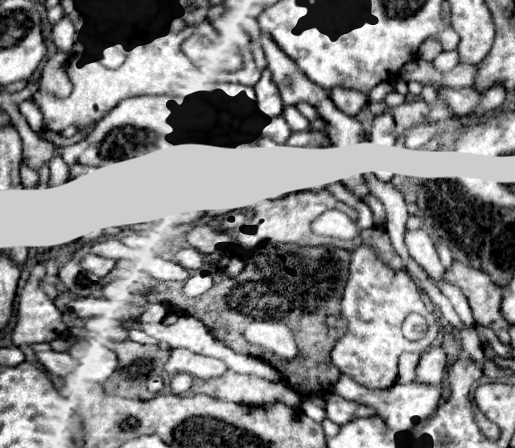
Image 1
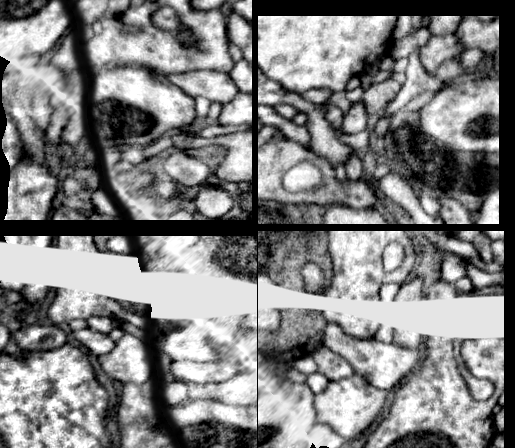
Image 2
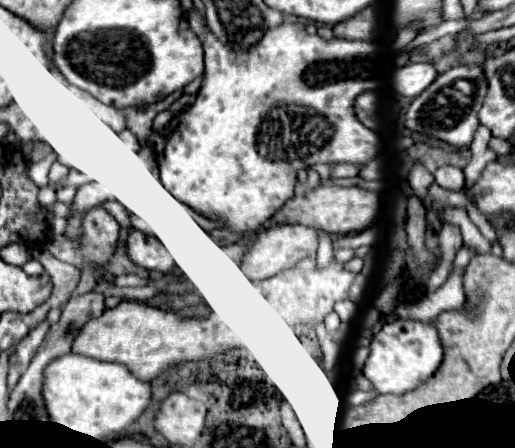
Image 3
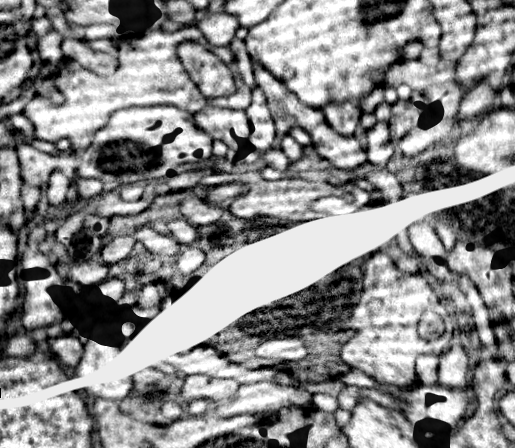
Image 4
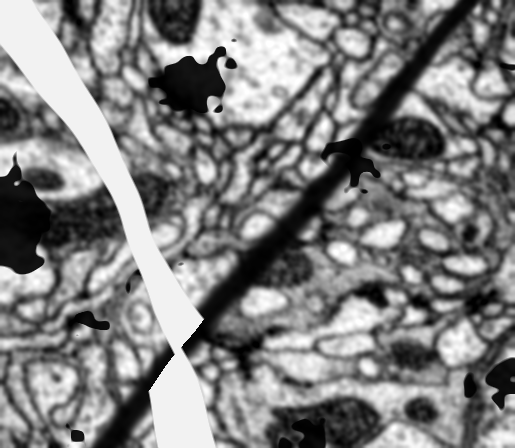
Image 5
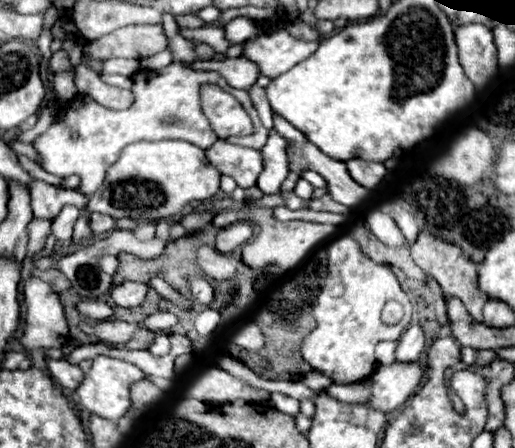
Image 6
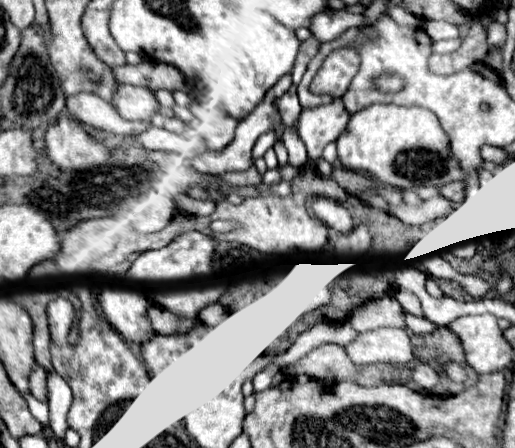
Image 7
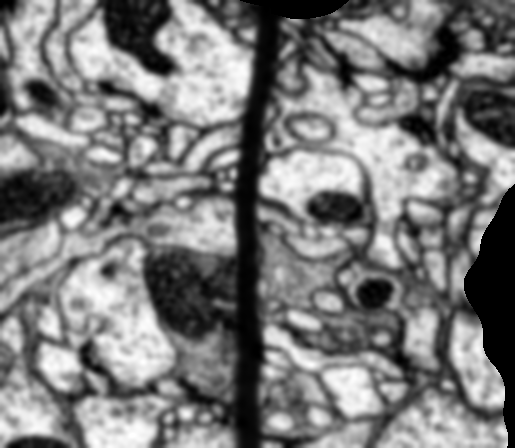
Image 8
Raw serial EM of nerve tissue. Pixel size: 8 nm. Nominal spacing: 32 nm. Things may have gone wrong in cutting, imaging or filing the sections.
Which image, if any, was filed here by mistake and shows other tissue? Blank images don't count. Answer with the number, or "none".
3

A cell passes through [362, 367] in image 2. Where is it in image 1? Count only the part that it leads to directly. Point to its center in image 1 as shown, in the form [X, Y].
[402, 407]

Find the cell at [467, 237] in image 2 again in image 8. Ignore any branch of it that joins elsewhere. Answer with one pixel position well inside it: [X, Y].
[13, 254]

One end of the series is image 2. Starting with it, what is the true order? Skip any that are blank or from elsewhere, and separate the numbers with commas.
2, 5, 1, 4, 6, 7, 8

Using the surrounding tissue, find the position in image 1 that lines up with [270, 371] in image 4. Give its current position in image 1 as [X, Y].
[259, 363]

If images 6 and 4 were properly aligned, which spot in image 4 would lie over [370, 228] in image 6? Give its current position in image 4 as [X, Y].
[406, 238]

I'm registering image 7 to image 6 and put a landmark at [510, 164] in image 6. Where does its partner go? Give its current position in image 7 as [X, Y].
[27, 149]

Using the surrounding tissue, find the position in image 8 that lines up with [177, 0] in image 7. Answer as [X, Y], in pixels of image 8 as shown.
[144, 38]

